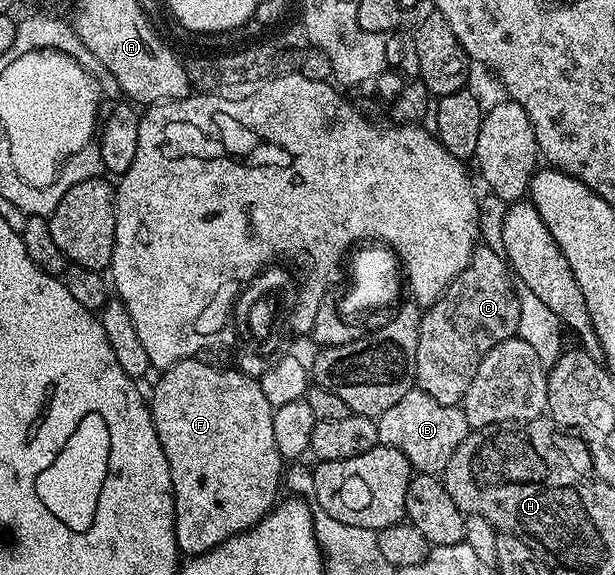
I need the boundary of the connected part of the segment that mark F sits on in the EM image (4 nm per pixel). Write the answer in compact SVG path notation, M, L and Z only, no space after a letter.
M191 359L178 361L171 369L165 370L163 379L149 394L148 404L150 406L150 418L160 439L160 447L164 447L164 455L168 459L168 467L172 471L172 487L174 488L174 522L176 523L176 543L179 554L197 555L212 551L220 543L224 543L229 537L251 529L260 518L266 516L274 508L279 500L278 484L281 486L284 481L284 458L280 451L276 451L276 438L272 436L272 419L275 408L270 405L268 398L261 390L261 383L258 379L239 372L237 368L217 369L208 367L208 363Z

